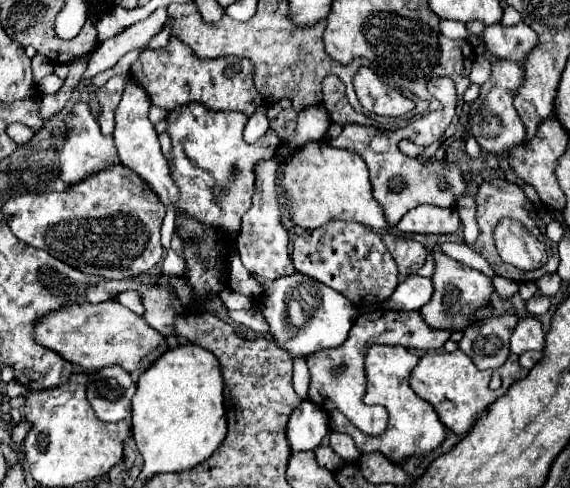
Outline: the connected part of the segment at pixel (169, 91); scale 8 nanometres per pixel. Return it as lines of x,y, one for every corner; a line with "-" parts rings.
173,37
167,43
167,51
169,51
167,65
155,65
157,51
147,47
141,49
139,69
137,61
131,65
133,81
139,79
141,87
149,93
153,105
173,111
185,103
199,101
213,111
241,111
245,115
251,115
263,103
261,95
257,95
257,89
253,91
253,63
249,59
233,55
217,59
197,59
197,55
189,51
189,47
185,47
179,39

